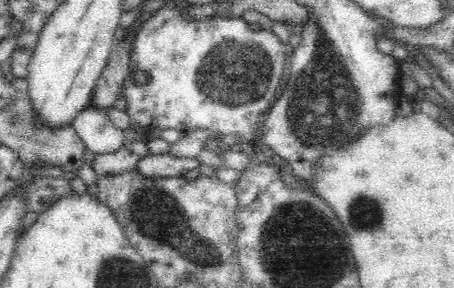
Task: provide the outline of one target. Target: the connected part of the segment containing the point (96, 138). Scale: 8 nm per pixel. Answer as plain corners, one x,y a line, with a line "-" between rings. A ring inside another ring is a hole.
94,107
83,109
71,124
86,149
95,154
113,153
126,141
123,130
115,127
106,113

